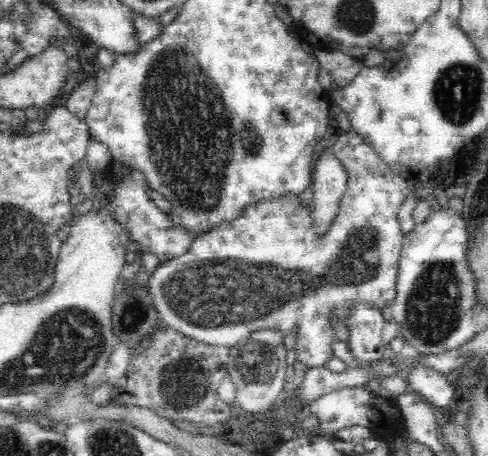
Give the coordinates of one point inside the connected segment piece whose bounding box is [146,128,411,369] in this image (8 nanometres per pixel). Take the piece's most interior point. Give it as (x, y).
(268, 269)

